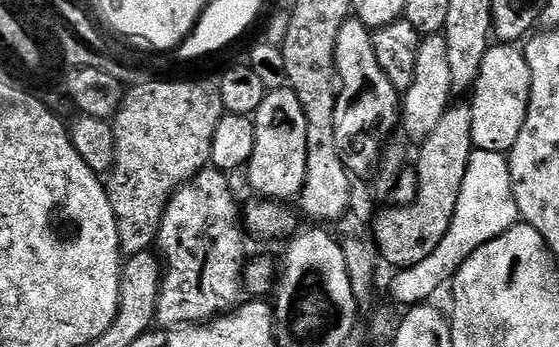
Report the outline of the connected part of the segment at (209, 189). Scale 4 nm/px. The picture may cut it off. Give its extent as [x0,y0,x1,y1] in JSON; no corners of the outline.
[155,167,245,329]

